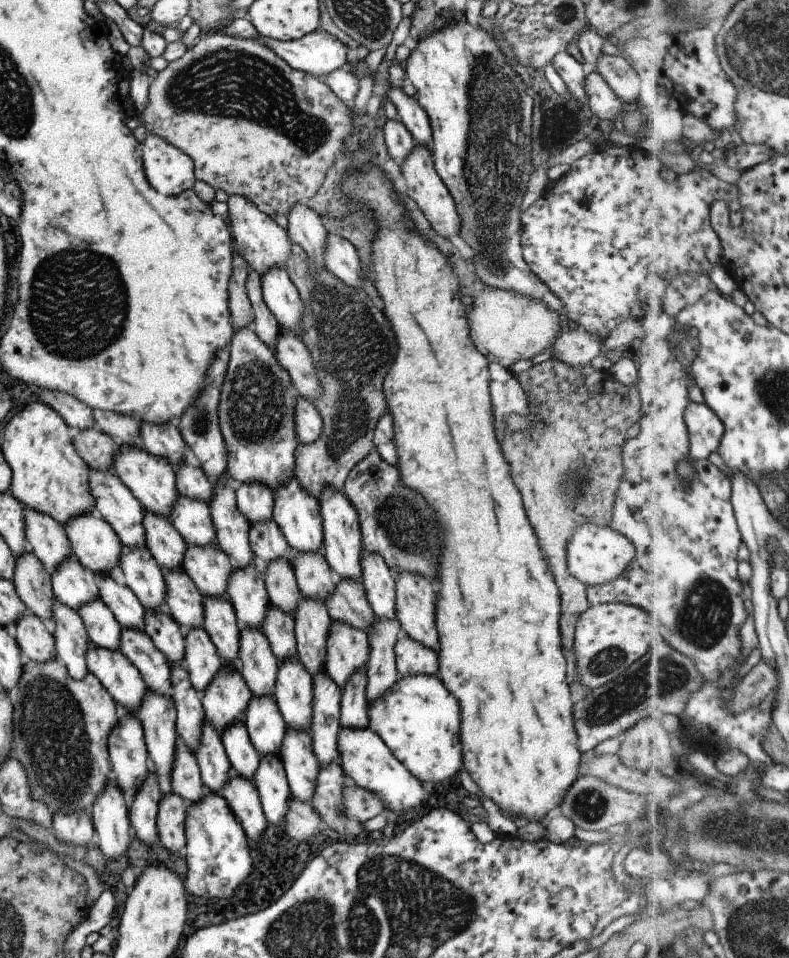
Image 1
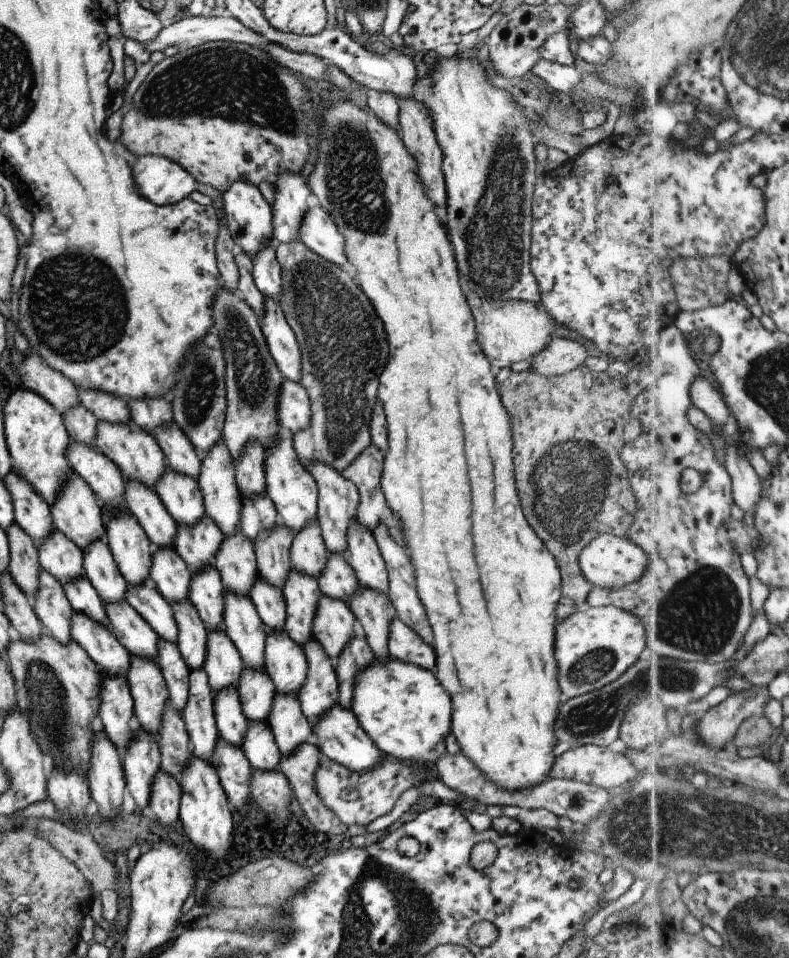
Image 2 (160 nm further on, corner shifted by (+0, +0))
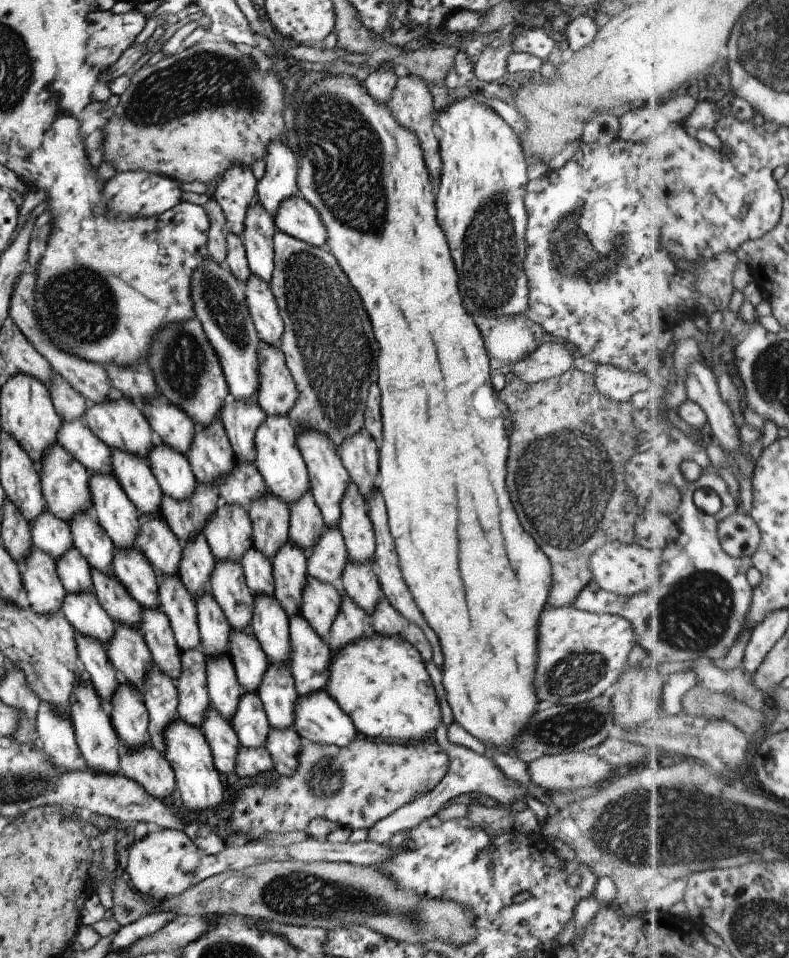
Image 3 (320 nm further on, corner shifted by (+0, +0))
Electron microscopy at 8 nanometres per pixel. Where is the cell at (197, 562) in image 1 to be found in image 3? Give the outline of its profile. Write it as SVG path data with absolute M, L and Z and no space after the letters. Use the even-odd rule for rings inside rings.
M196 482L193 494L185 500L175 501L162 496L159 516L179 542L187 542L203 530L219 501L218 490L214 486Z

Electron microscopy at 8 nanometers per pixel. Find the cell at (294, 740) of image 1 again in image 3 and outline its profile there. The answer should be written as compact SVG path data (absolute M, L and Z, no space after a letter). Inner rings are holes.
M268 664L257 688L257 698L271 728L293 728L293 708L298 694L286 664Z

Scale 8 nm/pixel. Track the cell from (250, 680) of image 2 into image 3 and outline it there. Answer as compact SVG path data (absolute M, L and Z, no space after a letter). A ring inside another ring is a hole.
M230 630L227 651L241 690L257 694L257 688L268 666L267 658L257 640L249 631Z

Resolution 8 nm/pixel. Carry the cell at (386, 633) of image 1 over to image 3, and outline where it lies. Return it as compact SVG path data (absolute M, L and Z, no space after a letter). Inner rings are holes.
M367 560L365 564L348 561L343 566L337 585L369 616L373 614L377 602L384 599L371 560Z

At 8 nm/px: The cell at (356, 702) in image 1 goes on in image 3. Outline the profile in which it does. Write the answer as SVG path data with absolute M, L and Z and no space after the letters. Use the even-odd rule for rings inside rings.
M336 585L336 590L341 596L341 604L339 604L339 612L331 624L330 634L326 641L330 652L334 655L349 642L353 640L361 640L361 638L369 638L375 634L371 618L365 610L361 610L345 592L343 588Z

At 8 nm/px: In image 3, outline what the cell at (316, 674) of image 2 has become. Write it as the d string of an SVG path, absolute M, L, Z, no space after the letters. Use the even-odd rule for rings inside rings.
M298 614L288 618L289 672L293 676L298 696L307 696L317 690L326 690L327 670L332 653L326 640L320 639L309 624Z

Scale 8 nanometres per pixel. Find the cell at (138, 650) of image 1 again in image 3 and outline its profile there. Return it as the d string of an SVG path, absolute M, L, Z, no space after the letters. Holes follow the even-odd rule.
M90 568L93 593L99 606L114 623L138 629L142 608L125 592L112 574L101 574Z

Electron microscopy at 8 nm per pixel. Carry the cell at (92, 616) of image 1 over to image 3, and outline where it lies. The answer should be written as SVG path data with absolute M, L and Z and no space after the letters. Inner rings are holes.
M74 547L67 548L54 562L54 566L66 594L93 593L90 568Z

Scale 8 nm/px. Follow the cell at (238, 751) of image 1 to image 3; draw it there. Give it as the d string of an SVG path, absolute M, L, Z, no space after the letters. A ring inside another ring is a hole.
M227 655L211 656L211 658L206 658L205 663L210 709L217 710L221 718L231 722L237 702L239 702L237 698L242 693L231 660Z

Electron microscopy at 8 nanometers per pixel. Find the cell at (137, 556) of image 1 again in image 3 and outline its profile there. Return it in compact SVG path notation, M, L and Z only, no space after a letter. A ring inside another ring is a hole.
M90 474L89 494L97 524L103 528L111 544L121 552L135 548L141 518L112 474Z

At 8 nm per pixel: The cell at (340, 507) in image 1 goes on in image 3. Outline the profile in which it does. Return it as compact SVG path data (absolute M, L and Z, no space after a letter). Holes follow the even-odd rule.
M301 430L296 434L296 444L303 458L305 469L309 478L309 492L319 510L324 528L338 528L341 498L345 496L349 474L345 471L338 456L336 446L325 438L323 432L317 430Z

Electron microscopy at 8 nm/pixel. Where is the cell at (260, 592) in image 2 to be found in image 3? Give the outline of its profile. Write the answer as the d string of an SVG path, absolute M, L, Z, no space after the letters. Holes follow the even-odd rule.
M251 547L243 552L239 564L243 580L245 580L244 584L249 588L249 592L253 597L261 596L263 598L263 596L269 596L269 598L274 598L272 565L269 558L265 558L259 550Z

